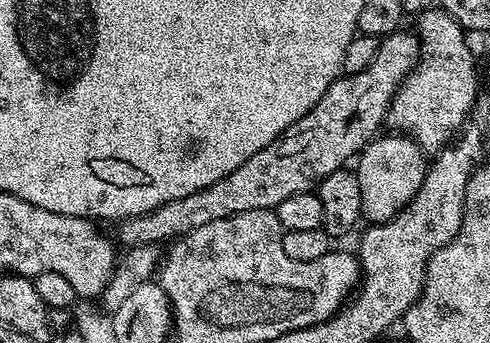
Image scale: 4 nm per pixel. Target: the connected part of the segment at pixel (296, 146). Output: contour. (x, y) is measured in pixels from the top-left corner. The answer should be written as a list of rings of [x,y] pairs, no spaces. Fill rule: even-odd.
[[[397,29],[381,38],[378,53],[366,69],[353,75],[341,74],[306,117],[290,125],[266,149],[258,149],[234,173],[222,177],[222,181],[214,181],[214,185],[206,185],[206,189],[198,189],[198,193],[190,193],[190,197],[178,197],[178,201],[170,201],[150,214],[121,220],[117,240],[125,248],[160,245],[163,239],[175,241],[194,229],[202,229],[202,225],[210,225],[210,221],[222,221],[222,217],[234,217],[234,213],[250,209],[275,209],[286,197],[294,197],[294,193],[319,188],[330,173],[351,164],[381,134],[396,90],[420,62],[420,37],[404,30]]]

